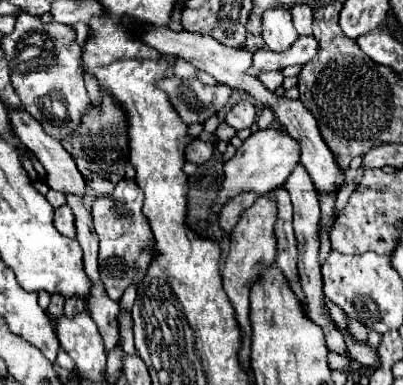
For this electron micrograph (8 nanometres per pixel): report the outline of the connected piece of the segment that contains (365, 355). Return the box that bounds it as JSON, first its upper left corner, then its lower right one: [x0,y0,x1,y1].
[341,329,379,367]

